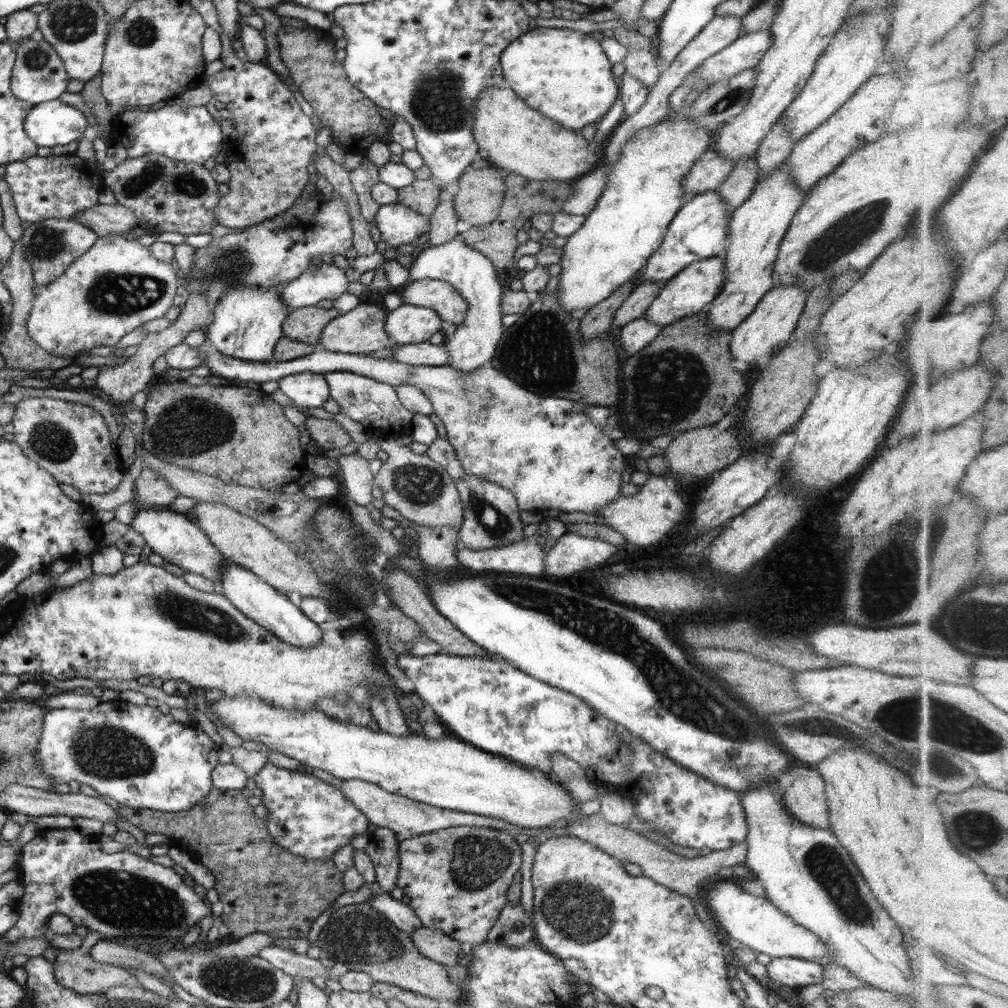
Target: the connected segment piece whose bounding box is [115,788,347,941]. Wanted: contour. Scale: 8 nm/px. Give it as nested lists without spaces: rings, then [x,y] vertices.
[[[213,788],[188,811],[162,812],[124,805],[115,809],[122,819],[131,822],[146,835],[160,833],[170,836],[170,846],[180,848],[190,858],[211,870],[215,876],[213,889],[223,904],[223,911],[214,922],[219,926],[219,936],[222,938],[230,934],[241,939],[253,932],[263,932],[271,934],[277,941],[285,938],[305,939],[316,918],[347,891],[344,888],[343,873],[333,860],[306,860],[280,848],[272,838],[265,820],[254,814],[247,797],[239,790]]]

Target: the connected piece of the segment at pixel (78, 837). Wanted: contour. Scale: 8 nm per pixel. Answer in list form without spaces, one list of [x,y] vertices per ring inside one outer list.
[[[42,830],[36,835],[34,840],[24,844],[22,849],[22,858],[19,866],[19,878],[18,882],[24,886],[25,891],[16,904],[14,904],[16,912],[19,913],[18,922],[4,933],[1,937],[6,942],[17,942],[22,938],[40,938],[43,934],[49,931],[49,920],[53,914],[64,914],[70,918],[70,922],[73,922],[76,926],[85,926],[88,930],[94,930],[98,932],[104,941],[118,942],[119,944],[130,946],[143,952],[158,955],[173,949],[175,946],[180,947],[182,938],[185,938],[185,934],[193,927],[197,922],[199,923],[205,916],[212,914],[212,907],[209,899],[201,898],[193,889],[188,886],[182,879],[182,876],[178,875],[173,868],[161,866],[160,864],[154,864],[151,860],[145,860],[136,854],[131,854],[129,851],[115,852],[112,854],[106,854],[100,850],[96,837],[92,835],[84,836],[80,834],[78,830]]]

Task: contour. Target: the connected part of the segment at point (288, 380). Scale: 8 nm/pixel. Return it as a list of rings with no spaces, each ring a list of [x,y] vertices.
[[[312,372],[286,376],[279,381],[279,388],[296,407],[320,408],[331,398],[324,376]]]

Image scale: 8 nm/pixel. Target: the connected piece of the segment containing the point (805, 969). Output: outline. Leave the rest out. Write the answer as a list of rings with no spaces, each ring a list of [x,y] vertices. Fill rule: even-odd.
[[[773,958],[767,965],[767,973],[773,985],[766,987],[773,992],[783,988],[794,991],[823,981],[823,967],[800,958]]]

